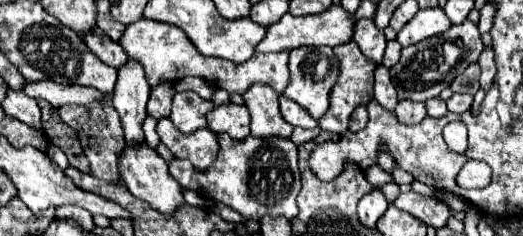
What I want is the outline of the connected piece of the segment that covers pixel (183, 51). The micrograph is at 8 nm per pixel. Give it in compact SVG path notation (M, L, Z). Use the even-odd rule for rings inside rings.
M140 19L138 23L132 23L126 27L124 35L118 41L128 57L136 59L142 63L146 79L150 85L156 85L160 81L180 81L188 75L196 75L206 79L210 85L218 89L226 89L228 93L244 93L246 87L252 83L266 83L274 91L282 93L288 87L288 53L278 51L278 53L256 53L252 59L236 65L218 57L204 57L198 53L198 49L186 39L186 33L180 27L162 23L162 21L152 21L152 19Z

